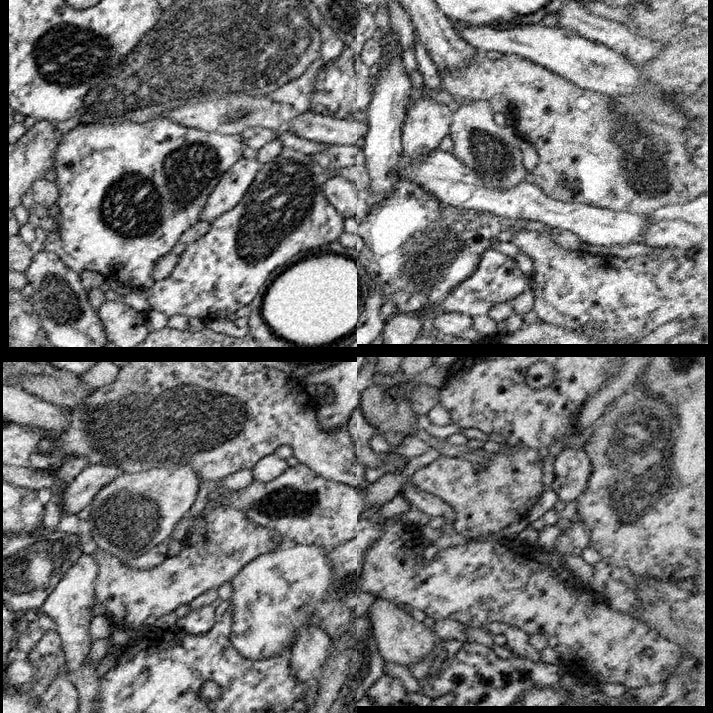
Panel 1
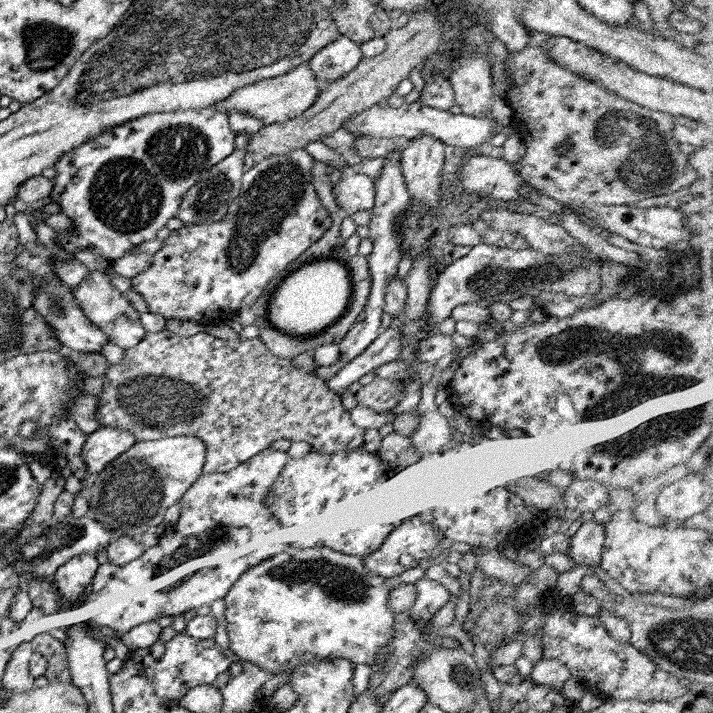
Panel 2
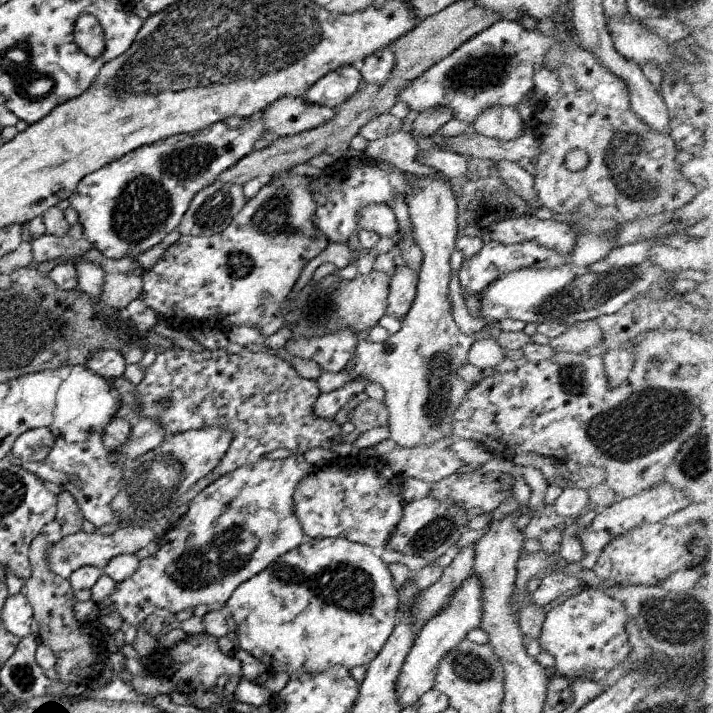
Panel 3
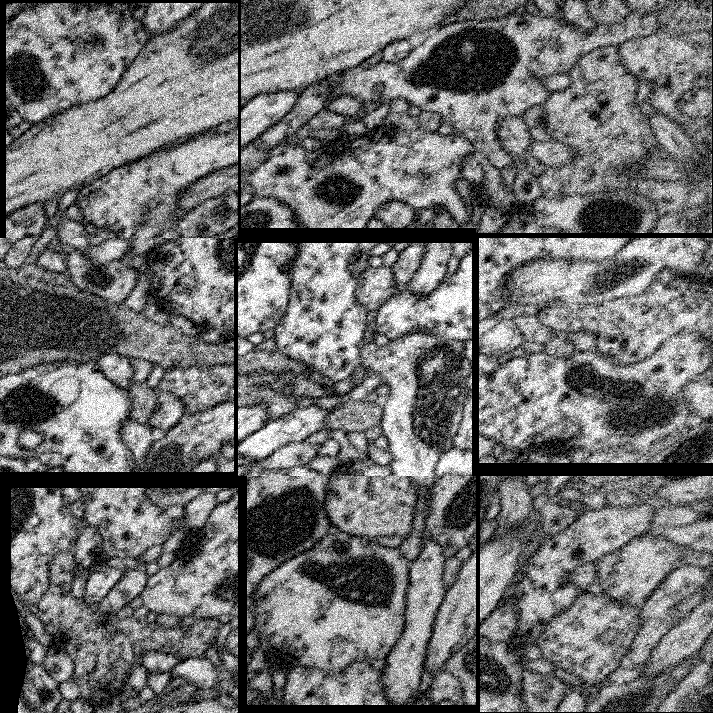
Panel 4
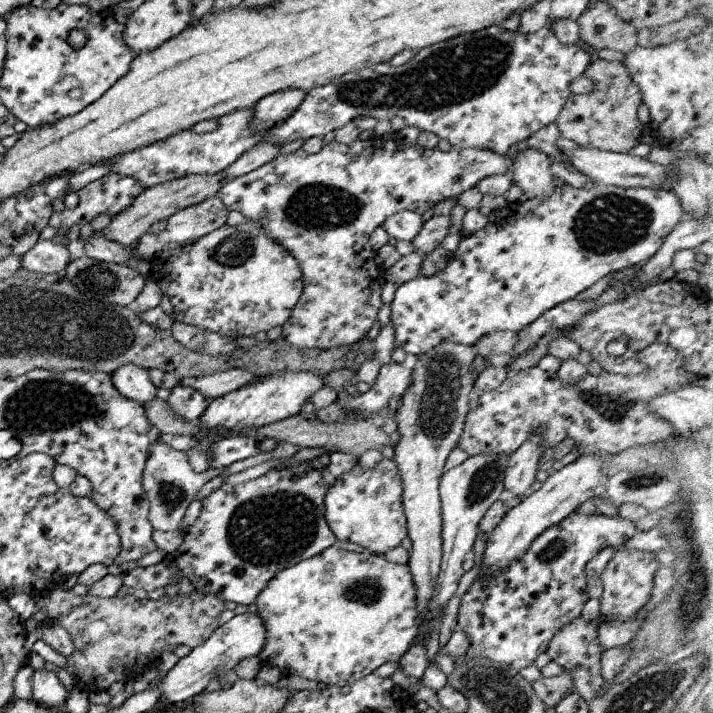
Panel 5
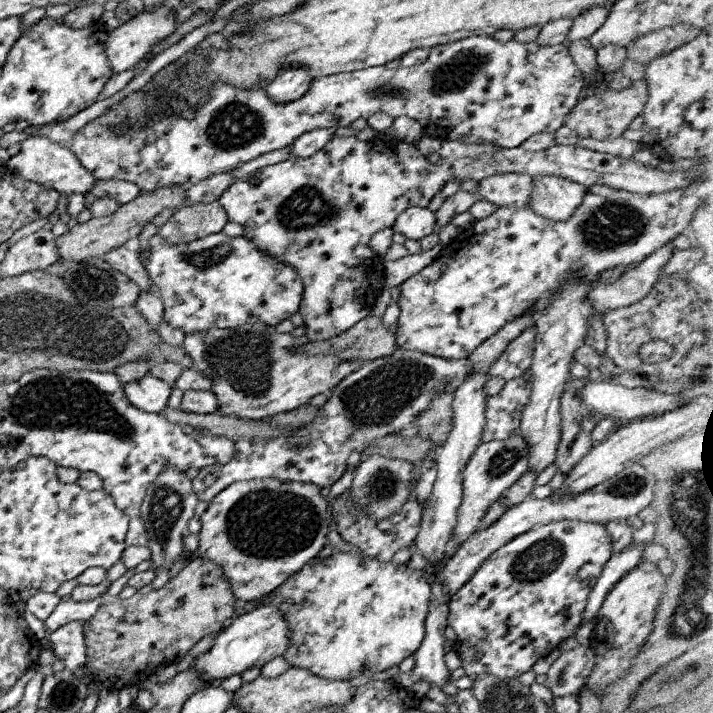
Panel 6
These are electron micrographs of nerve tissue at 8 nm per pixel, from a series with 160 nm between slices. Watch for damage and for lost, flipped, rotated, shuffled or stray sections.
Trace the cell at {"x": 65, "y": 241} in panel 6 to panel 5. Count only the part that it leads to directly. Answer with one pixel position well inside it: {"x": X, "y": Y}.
{"x": 158, "y": 203}

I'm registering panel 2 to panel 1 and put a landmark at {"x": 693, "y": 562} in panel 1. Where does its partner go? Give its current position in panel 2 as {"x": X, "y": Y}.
{"x": 708, "y": 586}

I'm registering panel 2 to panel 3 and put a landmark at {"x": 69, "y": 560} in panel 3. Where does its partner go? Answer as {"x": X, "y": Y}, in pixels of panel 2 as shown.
{"x": 66, "y": 552}

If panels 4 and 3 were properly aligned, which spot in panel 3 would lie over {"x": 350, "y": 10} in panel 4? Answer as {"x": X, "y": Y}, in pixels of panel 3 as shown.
{"x": 348, "y": 20}

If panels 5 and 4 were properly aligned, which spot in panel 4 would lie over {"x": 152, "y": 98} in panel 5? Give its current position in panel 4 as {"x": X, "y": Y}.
{"x": 157, "y": 100}

